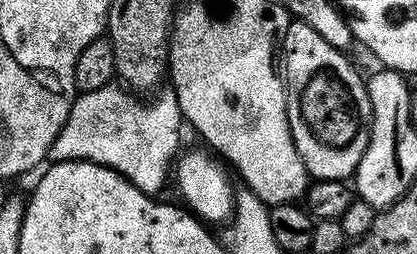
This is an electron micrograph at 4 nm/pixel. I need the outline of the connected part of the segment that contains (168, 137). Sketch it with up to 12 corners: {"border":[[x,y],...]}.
{"border":[[116,83],[80,93],[48,159],[102,164],[140,192],[165,184],[177,96]]}

